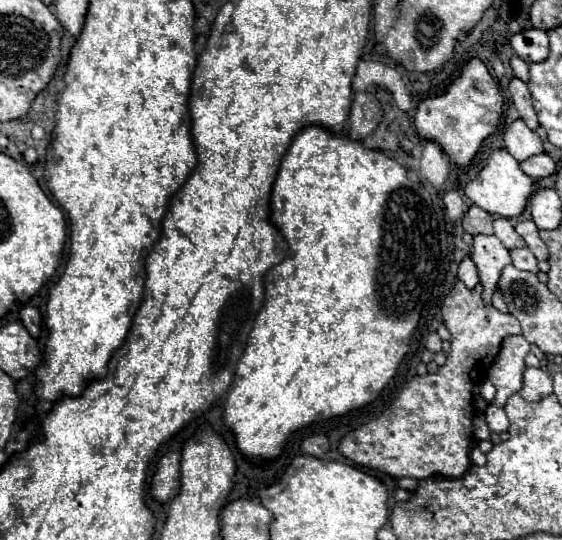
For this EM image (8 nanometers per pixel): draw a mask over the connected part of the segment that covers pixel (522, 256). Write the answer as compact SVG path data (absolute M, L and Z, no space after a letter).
M516 248L510 252L512 254L512 264L520 270L528 270L528 272L534 272L538 274L538 260L534 258L534 254L528 250L528 248Z

